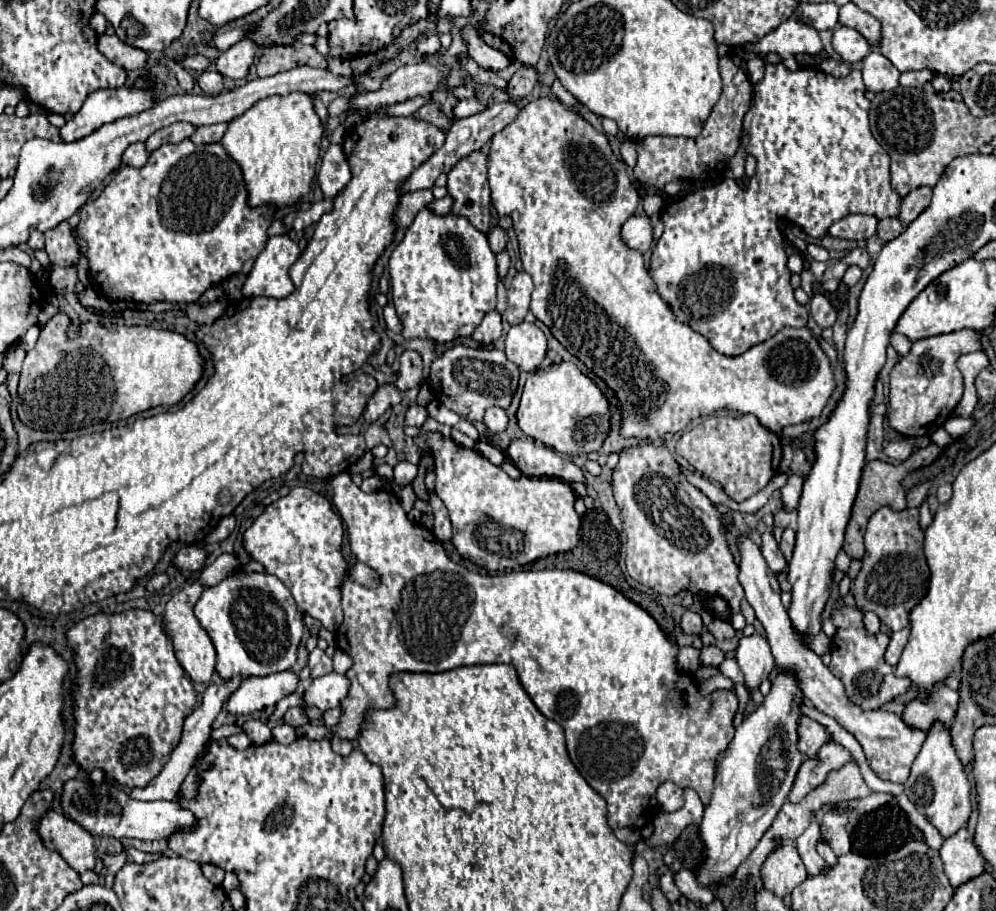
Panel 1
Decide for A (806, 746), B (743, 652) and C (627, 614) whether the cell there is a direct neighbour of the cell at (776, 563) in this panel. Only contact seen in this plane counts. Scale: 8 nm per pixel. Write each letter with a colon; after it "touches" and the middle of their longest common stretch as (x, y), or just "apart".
A: apart
B: apart
C: apart

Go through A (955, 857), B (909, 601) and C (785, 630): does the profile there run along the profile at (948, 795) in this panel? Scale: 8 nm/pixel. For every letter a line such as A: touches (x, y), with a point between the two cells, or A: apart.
A: touches (954, 832)
B: apart
C: touches (915, 758)

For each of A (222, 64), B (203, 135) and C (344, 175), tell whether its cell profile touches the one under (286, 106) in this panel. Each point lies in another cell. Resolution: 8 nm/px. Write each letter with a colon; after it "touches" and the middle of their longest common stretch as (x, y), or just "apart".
A: apart
B: touches (225, 132)
C: touches (316, 170)

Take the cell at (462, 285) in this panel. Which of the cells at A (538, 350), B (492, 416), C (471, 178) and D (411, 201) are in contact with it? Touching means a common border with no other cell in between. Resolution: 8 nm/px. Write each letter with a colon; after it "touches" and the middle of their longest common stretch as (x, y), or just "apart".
A: apart
B: apart
C: touches (469, 222)
D: touches (415, 216)

